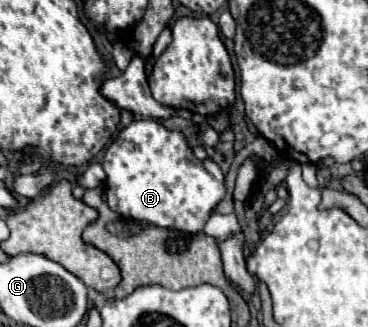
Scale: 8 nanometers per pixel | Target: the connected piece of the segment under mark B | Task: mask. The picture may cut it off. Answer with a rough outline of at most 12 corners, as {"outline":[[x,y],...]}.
{"outline":[[155,119],[107,147],[115,213],[187,233],[225,195],[221,167]]}

